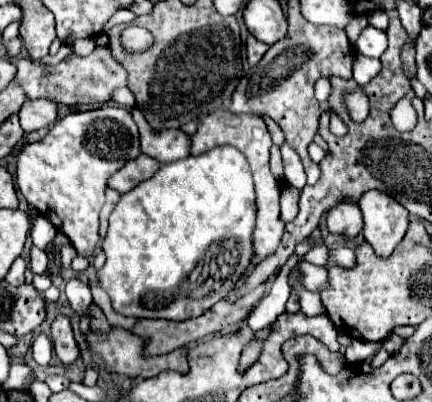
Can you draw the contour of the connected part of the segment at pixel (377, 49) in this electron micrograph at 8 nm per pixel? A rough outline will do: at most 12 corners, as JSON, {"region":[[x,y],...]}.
{"region":[[368,26],[356,50],[380,58],[386,50],[386,32]]}

